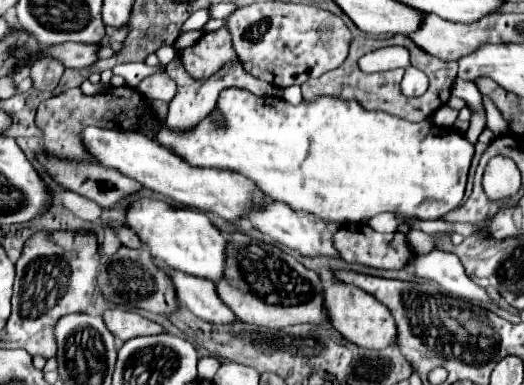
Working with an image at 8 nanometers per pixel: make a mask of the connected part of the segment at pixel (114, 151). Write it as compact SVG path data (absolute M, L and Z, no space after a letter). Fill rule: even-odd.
M86 127L82 131L82 143L86 147L86 153L90 153L90 157L94 157L96 163L100 163L102 167L116 169L122 175L138 181L142 187L156 191L176 203L198 211L216 213L228 221L236 221L246 215L250 211L250 203L258 205L264 201L264 195L258 193L258 189L254 189L254 185L250 185L250 181L246 181L246 177L242 177L240 173L218 167L204 169L186 165L186 161L182 161L168 149L134 131L108 131L98 127Z

